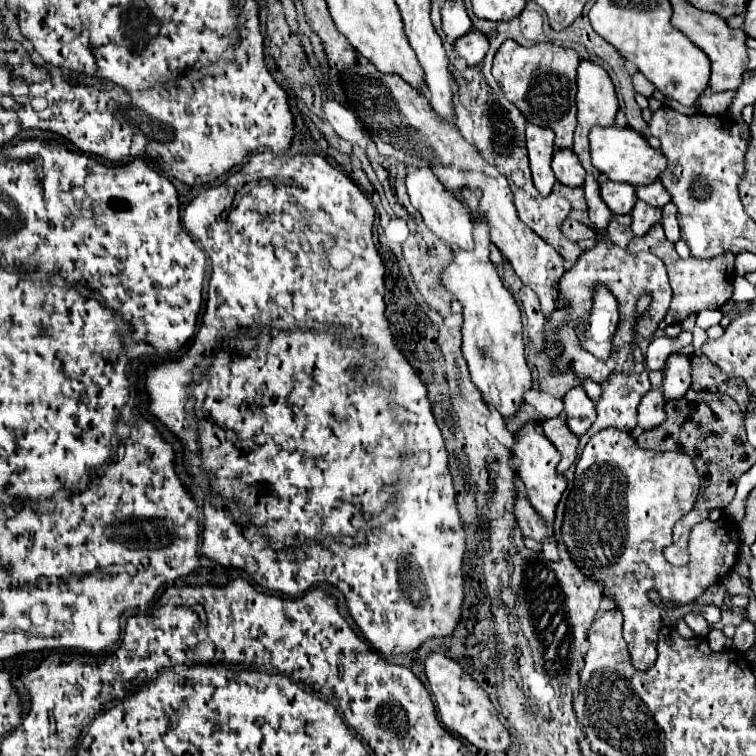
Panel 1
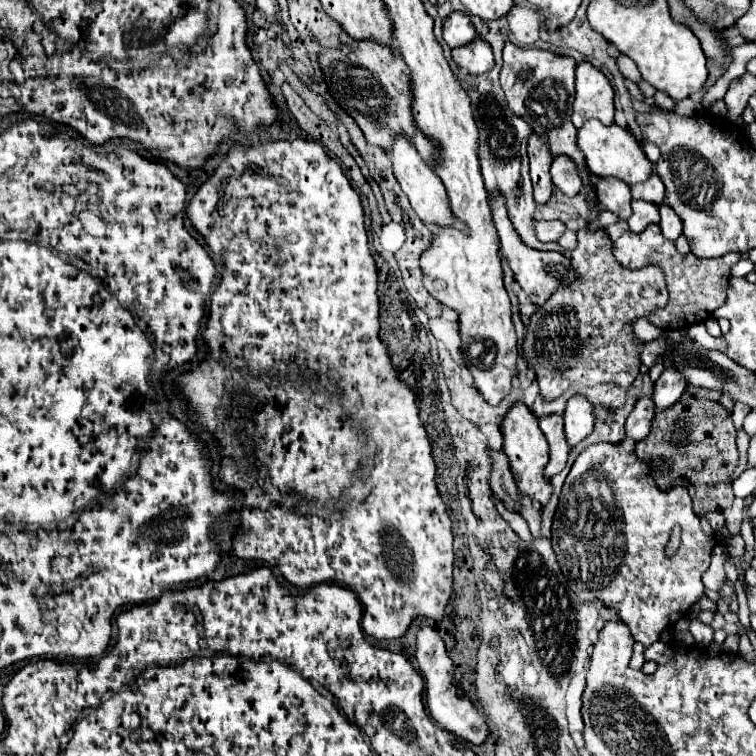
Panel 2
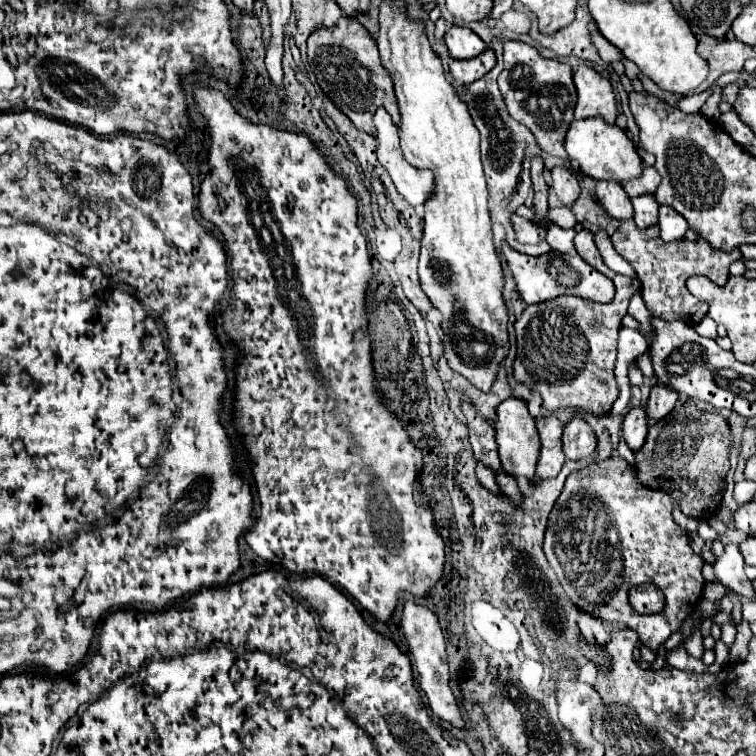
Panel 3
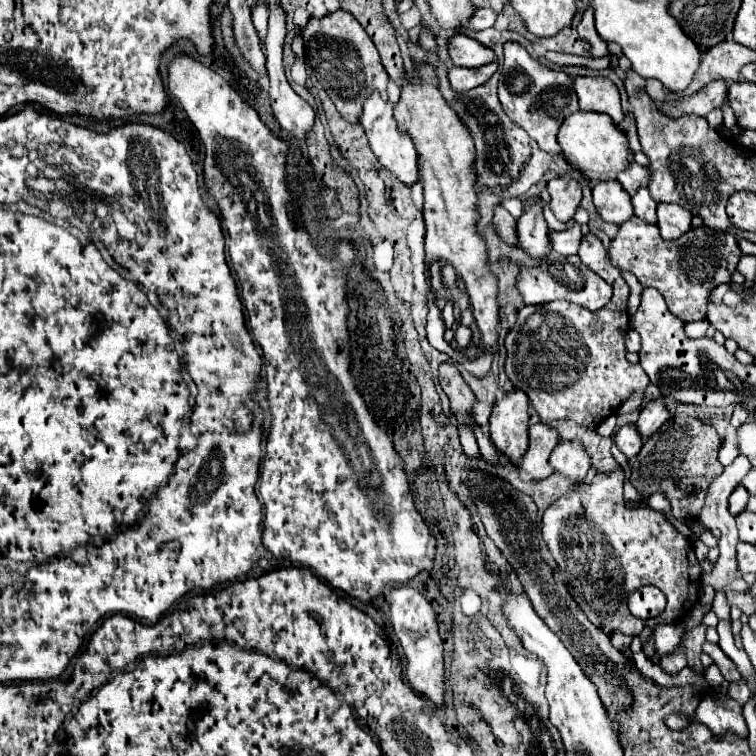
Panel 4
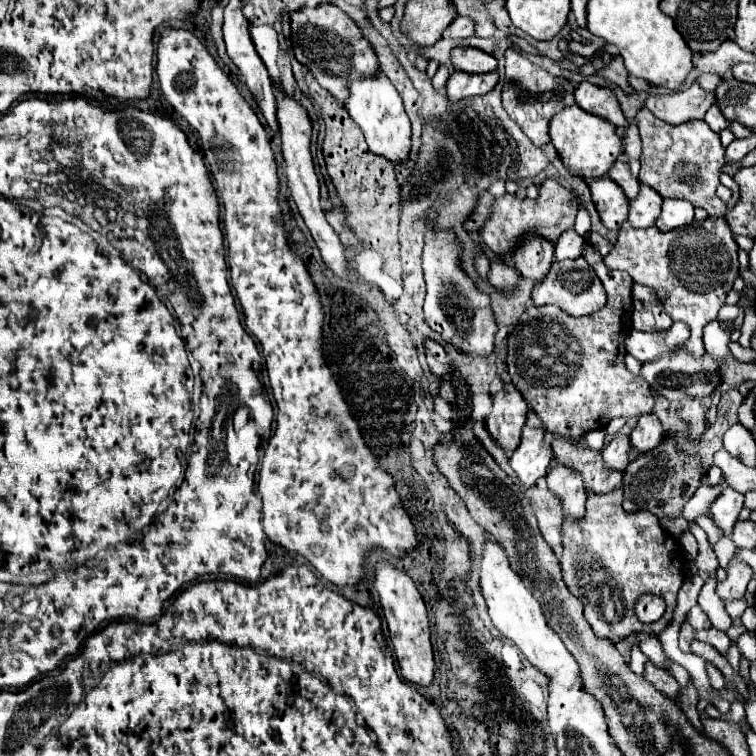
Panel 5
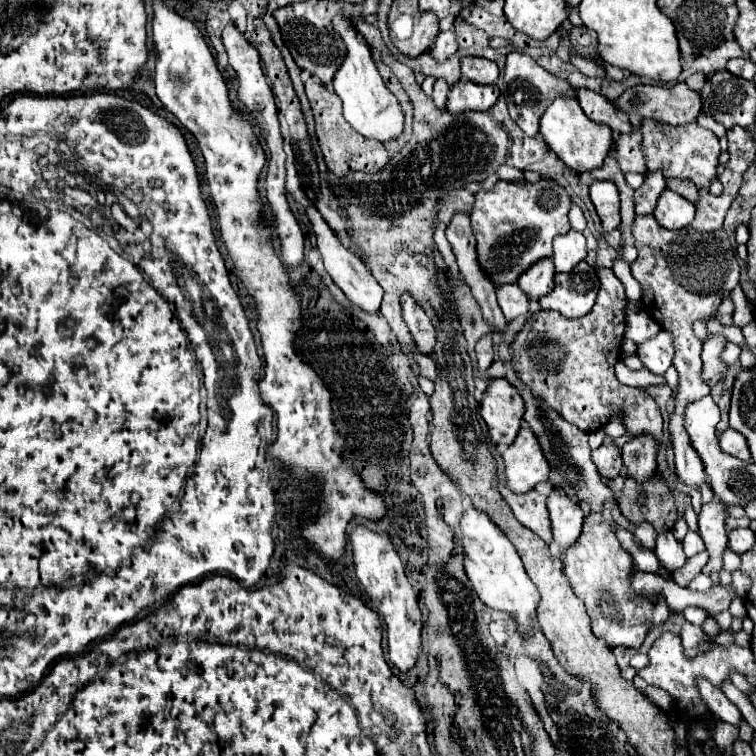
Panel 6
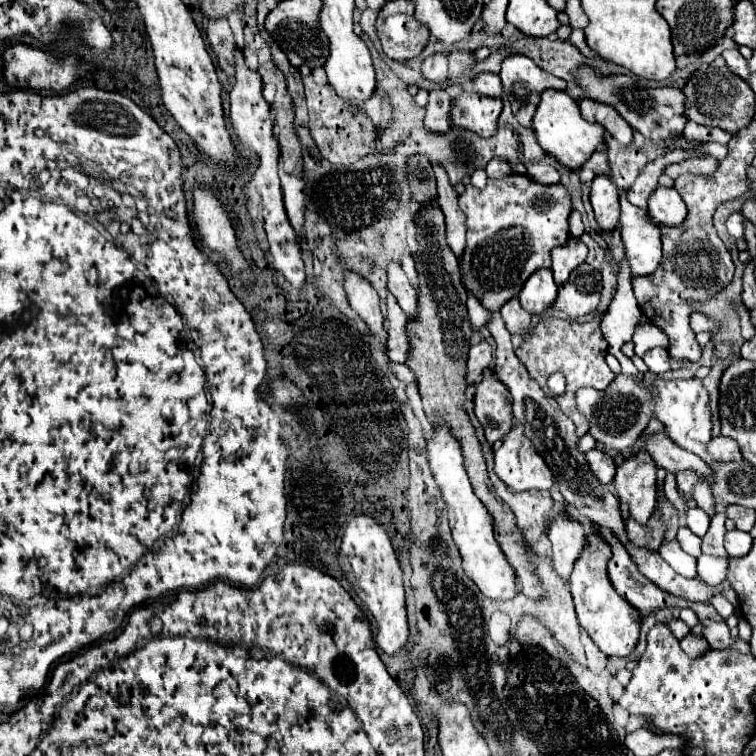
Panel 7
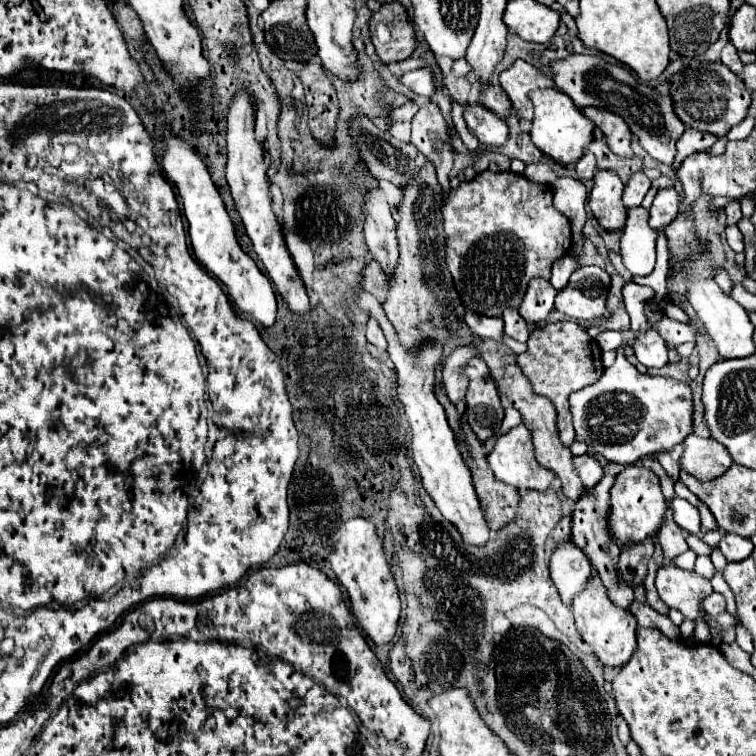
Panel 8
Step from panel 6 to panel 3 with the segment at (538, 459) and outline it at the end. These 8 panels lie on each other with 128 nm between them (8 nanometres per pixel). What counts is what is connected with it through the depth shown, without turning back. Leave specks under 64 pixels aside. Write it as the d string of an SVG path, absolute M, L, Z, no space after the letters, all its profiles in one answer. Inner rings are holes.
M548 416L548 418L538 418L536 428L538 428L540 440L542 440L542 456L536 466L536 474L542 480L554 478L566 460L566 456L562 452L564 424L558 418Z

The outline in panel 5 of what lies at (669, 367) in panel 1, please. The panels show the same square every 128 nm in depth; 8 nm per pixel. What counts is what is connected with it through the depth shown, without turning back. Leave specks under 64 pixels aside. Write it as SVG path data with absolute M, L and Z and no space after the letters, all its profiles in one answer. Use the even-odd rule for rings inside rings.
M644 414L642 418L638 418L638 424L632 430L630 440L632 440L634 450L646 452L646 450L652 450L654 446L658 446L658 442L662 440L662 434L664 434L664 430L662 430L658 416L656 414Z

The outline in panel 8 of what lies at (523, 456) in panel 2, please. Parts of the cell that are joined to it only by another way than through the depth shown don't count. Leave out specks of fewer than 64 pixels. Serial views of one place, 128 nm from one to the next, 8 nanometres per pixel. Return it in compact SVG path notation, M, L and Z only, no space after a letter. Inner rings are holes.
M482 358L470 360L464 372L470 376L470 386L466 392L466 418L476 436L486 442L494 434L500 434L504 408L500 402L498 388L490 376L490 370Z

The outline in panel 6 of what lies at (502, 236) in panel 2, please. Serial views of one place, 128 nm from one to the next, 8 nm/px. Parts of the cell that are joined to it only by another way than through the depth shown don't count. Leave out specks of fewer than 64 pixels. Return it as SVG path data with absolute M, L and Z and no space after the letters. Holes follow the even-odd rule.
M578 262L568 274L556 274L552 292L538 302L542 308L558 310L566 318L582 318L592 310L598 288L596 270L586 262Z

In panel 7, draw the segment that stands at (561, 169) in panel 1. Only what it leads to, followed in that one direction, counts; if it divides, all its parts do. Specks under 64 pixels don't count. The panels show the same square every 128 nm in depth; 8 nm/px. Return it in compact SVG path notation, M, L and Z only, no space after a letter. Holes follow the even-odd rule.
M510 174L500 180L488 180L482 190L466 186L466 192L458 198L462 212L468 216L468 240L460 262L462 284L480 300L486 310L500 310L502 304L520 294L524 282L532 272L540 268L550 268L550 250L562 246L568 240L568 216L572 210L570 194L562 184L540 184L528 176Z

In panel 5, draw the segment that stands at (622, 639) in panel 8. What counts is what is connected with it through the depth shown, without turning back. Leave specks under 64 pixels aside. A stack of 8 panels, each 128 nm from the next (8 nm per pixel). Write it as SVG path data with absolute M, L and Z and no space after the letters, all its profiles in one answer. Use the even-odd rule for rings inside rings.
M622 488L606 494L590 494L586 514L580 520L562 524L562 558L560 568L568 590L582 600L584 616L594 634L608 640L626 638L646 626L636 618L634 604L640 594L652 592L666 600L668 608L658 622L664 628L672 620L678 590L686 580L686 556L672 534L662 530L658 518L650 512L630 514L622 508ZM578 552L592 556L590 566L574 566Z

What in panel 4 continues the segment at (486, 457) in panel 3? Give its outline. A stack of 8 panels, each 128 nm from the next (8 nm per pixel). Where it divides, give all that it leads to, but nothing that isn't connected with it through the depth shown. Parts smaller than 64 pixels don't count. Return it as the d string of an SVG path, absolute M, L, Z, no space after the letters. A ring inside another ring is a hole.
M448 362L440 366L440 384L442 384L446 396L450 398L450 406L452 406L452 412L454 412L456 420L460 424L470 426L470 428L476 426L476 420L474 420L476 396L468 388L468 384L460 376L460 372Z

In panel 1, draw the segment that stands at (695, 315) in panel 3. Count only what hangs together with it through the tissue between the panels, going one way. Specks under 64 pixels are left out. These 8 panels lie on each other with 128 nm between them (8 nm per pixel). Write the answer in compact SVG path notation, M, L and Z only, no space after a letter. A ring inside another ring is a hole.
M654 224L648 234L634 238L628 244L628 252L640 252L640 250L648 250L652 254L658 254L658 258L664 260L666 268L668 268L668 278L670 278L670 286L672 286L672 304L660 324L660 328L664 330L666 326L672 324L680 324L684 318L688 318L692 312L702 312L702 310L720 310L730 298L732 298L732 284L734 284L734 254L722 254L710 260L702 260L702 258L686 258L682 260L678 256L678 252L674 250L674 244L668 242L668 238L664 236L662 224Z

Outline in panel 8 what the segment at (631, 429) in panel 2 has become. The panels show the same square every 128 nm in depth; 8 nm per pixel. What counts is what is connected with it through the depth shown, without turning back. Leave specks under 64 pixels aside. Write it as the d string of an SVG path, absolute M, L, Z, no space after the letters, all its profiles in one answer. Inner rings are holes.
M584 454L584 456L576 456L574 458L574 464L578 466L578 474L584 482L584 486L590 490L592 486L596 486L600 482L600 478L604 476L604 468L600 466L600 462L590 456L590 454Z

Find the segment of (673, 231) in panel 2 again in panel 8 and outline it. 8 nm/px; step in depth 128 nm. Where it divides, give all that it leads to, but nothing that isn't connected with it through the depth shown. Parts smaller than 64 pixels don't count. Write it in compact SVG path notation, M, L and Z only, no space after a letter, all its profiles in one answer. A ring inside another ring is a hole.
M674 188L658 190L650 208L650 226L652 228L668 226L678 216L678 206L680 206L680 196Z

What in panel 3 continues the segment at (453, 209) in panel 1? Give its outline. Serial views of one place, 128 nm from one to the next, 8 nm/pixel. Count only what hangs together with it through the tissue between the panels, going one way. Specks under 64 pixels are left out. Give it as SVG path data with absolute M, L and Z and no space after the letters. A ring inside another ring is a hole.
M378 110L374 114L374 126L378 130L376 146L380 164L388 170L394 186L406 202L412 206L422 206L434 192L434 176L426 176L426 170L414 168L406 162L400 148L398 128L386 110Z

